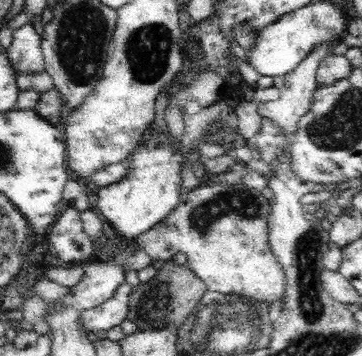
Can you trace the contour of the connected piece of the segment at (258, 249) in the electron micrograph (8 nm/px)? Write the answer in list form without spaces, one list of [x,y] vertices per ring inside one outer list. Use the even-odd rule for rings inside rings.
[[[243,183],[201,185],[189,193],[182,193],[175,210],[151,230],[139,235],[135,242],[161,263],[183,256],[209,291],[268,303],[275,314],[285,295],[285,271],[269,244],[270,208],[262,191]]]

